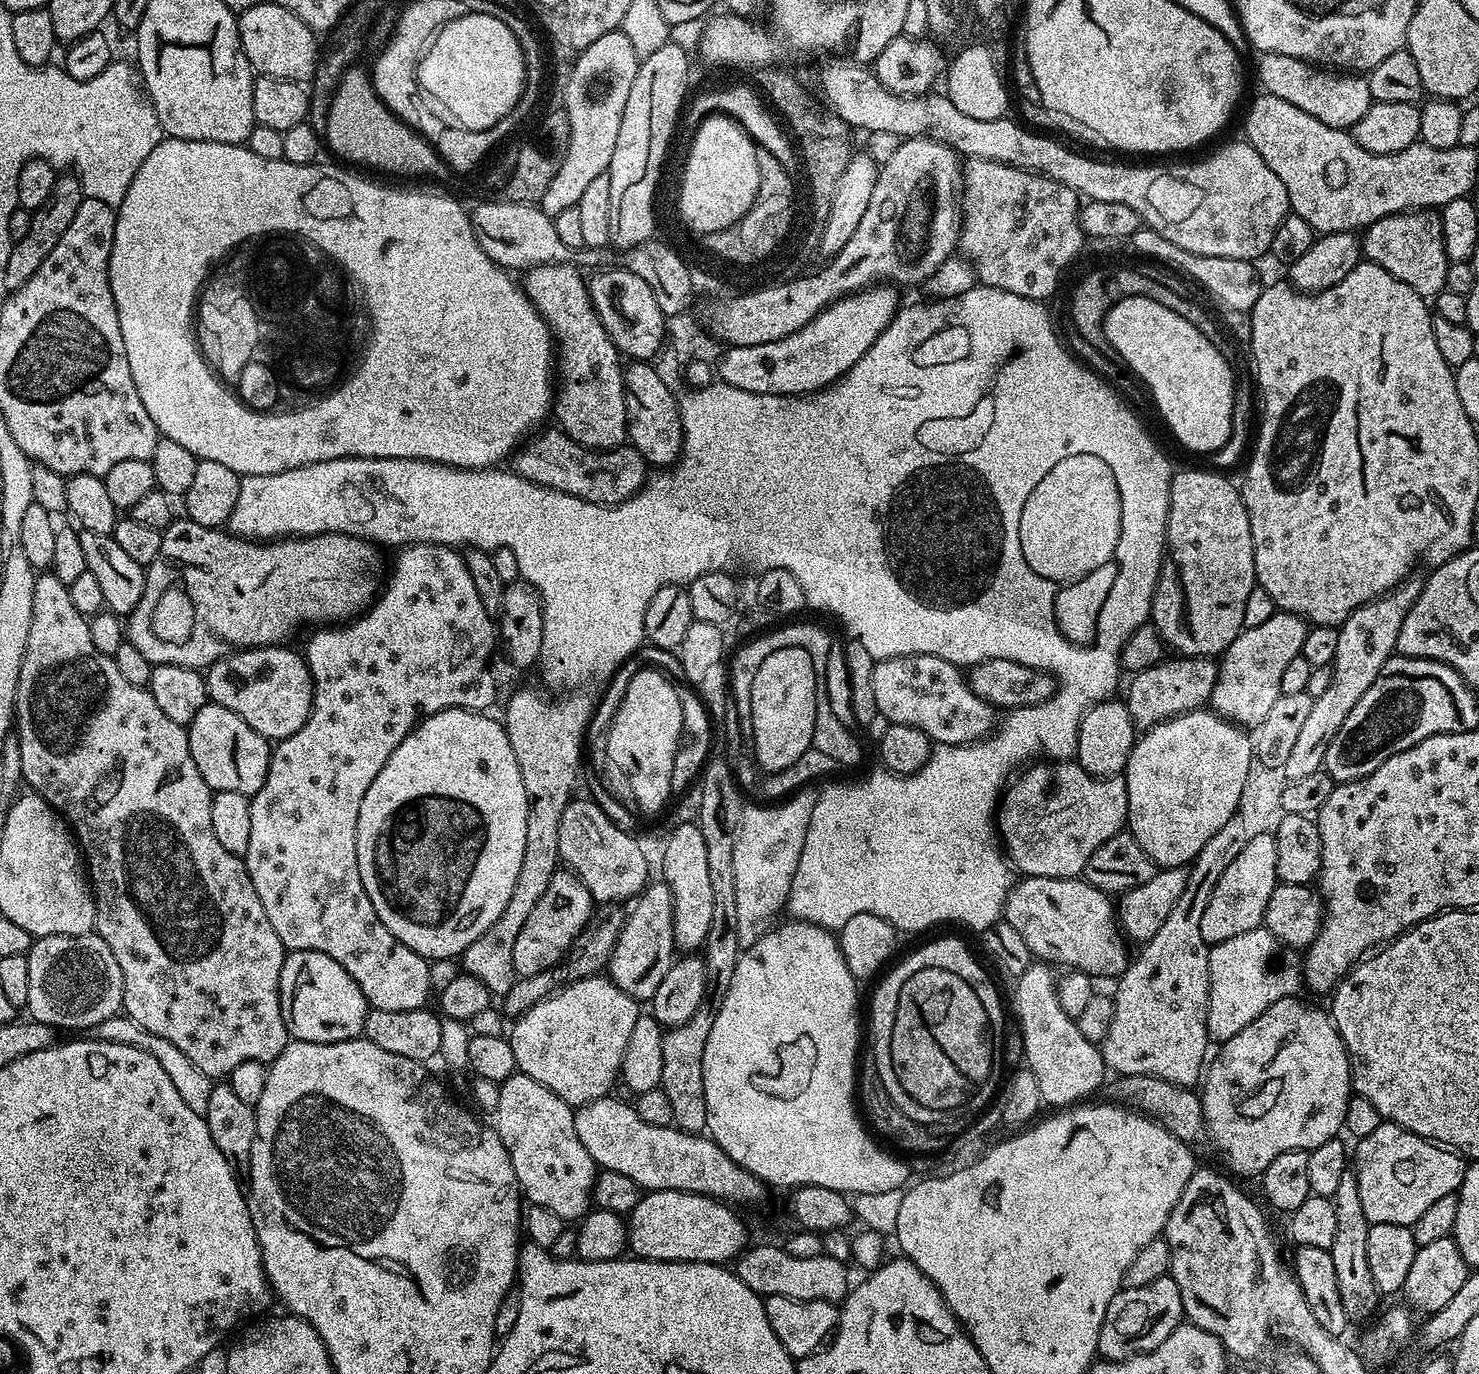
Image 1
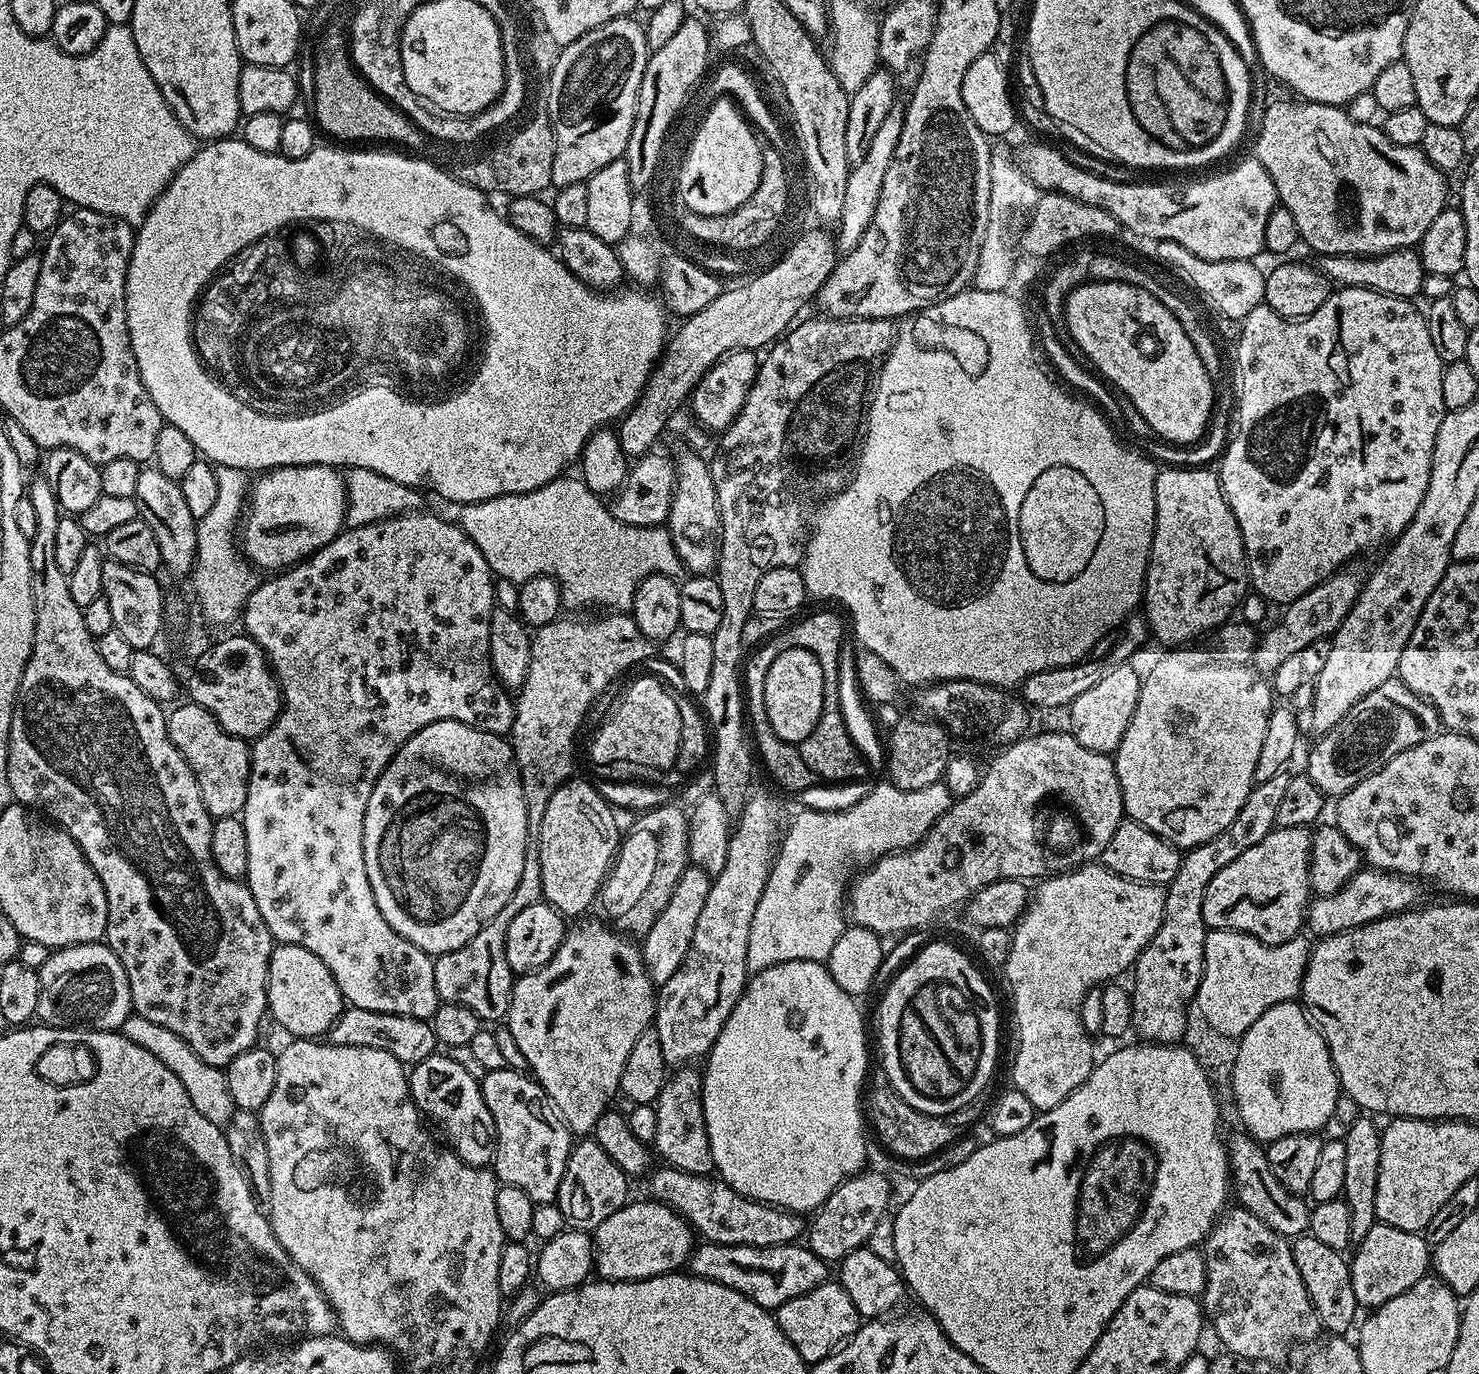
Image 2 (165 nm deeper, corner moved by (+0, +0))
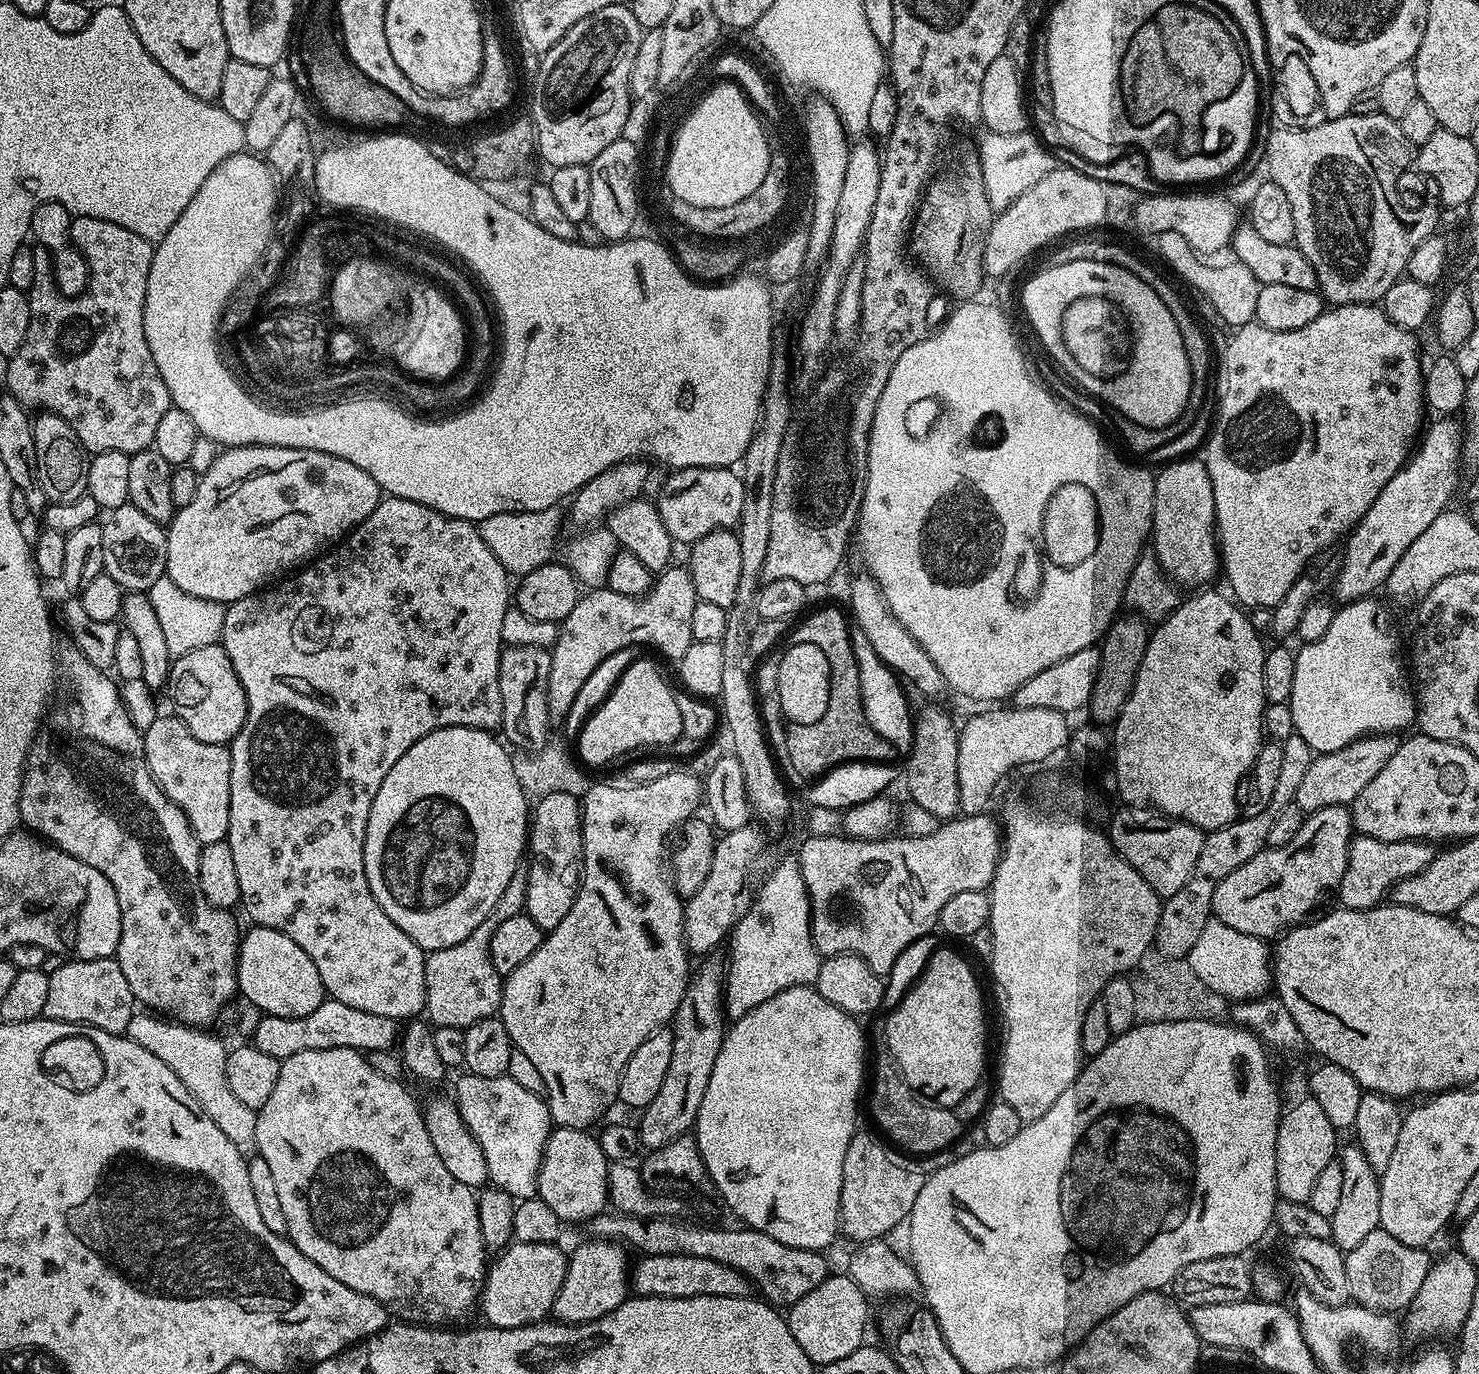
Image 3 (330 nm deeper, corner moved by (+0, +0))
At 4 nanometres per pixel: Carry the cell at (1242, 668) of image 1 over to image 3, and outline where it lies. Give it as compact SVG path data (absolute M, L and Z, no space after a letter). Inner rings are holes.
M1436 418L1433 421L1419 437L1414 451L1398 470L1398 474L1394 474L1394 478L1390 478L1390 482L1382 486L1382 494L1374 498L1374 506L1366 510L1364 517L1352 529L1346 542L1348 545L1345 546L1344 552L1342 551L1340 569L1336 575L1334 596L1337 601L1362 600L1376 594L1379 588L1381 591L1388 583L1390 570L1398 566L1398 558L1402 558L1402 554L1410 550L1414 538L1418 538L1418 534L1422 534L1426 526L1434 524L1438 517L1445 515L1447 508L1444 507L1451 502L1452 495L1456 492L1456 484L1460 480L1459 472L1462 472L1462 428L1461 425L1456 425L1457 421L1452 418Z

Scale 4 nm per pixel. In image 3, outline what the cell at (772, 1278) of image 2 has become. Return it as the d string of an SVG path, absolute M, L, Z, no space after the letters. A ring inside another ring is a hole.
M662 1254L661 1256L645 1256L639 1257L640 1261L633 1263L630 1268L630 1288L637 1296L661 1296L662 1298L694 1298L695 1296L742 1296L749 1291L750 1285L744 1276L738 1270L734 1270L730 1266L726 1266L722 1262L714 1262L714 1258L694 1258L686 1254Z

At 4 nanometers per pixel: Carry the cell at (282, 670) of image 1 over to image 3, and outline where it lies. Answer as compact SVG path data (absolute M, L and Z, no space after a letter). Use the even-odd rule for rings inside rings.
M223 643L202 646L202 650L190 650L190 654L175 657L168 672L167 692L176 707L173 708L175 715L202 742L231 745L238 730L242 730L242 722L246 722L246 690L242 690L242 682L234 674Z

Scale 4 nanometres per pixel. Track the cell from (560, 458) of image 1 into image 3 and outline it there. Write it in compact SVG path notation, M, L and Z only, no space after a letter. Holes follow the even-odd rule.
M678 468L660 488L660 497L654 503L666 530L677 545L691 546L706 534L717 530L732 530L740 523L744 509L744 483L732 468Z

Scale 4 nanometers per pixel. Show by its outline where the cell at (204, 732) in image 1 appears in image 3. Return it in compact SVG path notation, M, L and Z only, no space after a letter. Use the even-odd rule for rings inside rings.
M175 714L157 715L154 722L150 722L148 728L143 729L144 738L144 761L150 770L150 774L158 782L158 786L184 811L190 826L194 830L197 840L201 845L225 842L228 839L228 827L230 826L230 754L231 747L226 744L214 742L202 742L194 738L180 717Z

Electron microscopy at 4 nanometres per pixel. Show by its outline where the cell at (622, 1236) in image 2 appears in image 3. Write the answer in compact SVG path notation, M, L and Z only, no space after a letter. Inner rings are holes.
M588 1238L585 1244L578 1245L568 1256L566 1278L562 1282L558 1298L554 1298L551 1315L562 1324L585 1324L602 1318L618 1306L622 1306L622 1302L630 1296L630 1259L628 1260L627 1254L629 1255L625 1245L617 1244L614 1240Z

